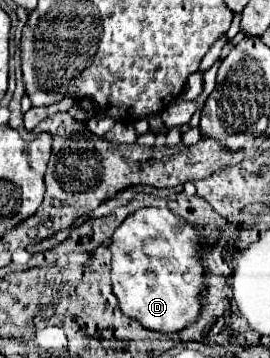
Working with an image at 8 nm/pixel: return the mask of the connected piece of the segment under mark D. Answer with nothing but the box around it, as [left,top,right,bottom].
[109,209,221,333]

